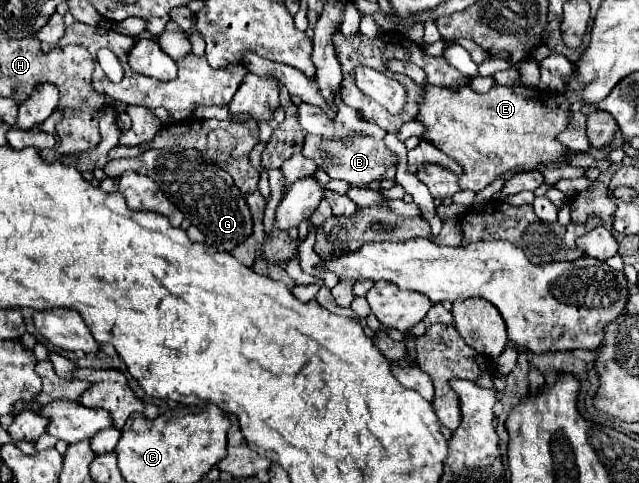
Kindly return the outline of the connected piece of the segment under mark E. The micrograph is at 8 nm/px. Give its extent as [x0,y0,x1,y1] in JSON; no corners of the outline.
[404,62,570,192]

